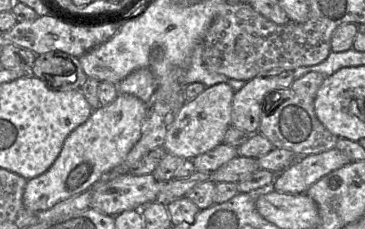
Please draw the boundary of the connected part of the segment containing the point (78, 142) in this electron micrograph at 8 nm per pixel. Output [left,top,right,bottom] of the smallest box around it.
[23,94,146,212]

